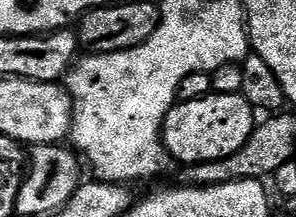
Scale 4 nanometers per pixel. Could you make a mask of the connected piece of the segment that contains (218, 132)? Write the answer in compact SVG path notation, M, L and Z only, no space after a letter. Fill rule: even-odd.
M213 91L208 97L171 105L162 126L163 147L183 167L225 159L225 155L233 155L233 151L241 151L241 147L245 147L256 124L257 111L242 95L221 95Z

